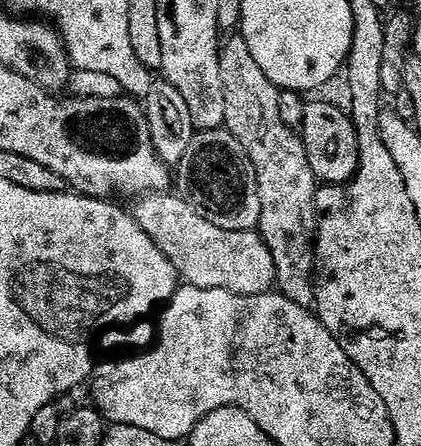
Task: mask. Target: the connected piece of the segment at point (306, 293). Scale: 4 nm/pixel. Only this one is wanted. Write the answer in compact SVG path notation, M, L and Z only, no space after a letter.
M240 34L221 45L220 78L224 82L224 114L227 132L244 146L260 186L260 222L257 231L274 259L276 288L283 296L307 310L315 307L314 245L318 235L318 207L314 199L320 182L308 162L302 137L295 129L284 126L280 118L280 90L260 70L248 42Z

